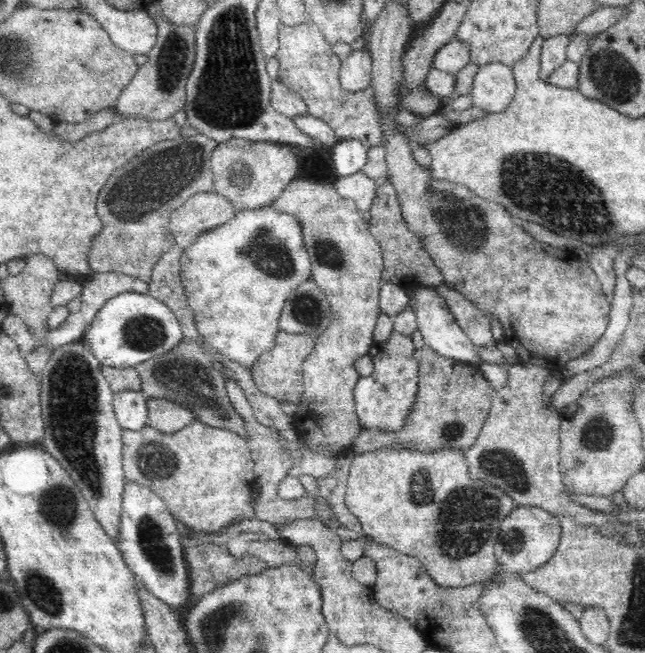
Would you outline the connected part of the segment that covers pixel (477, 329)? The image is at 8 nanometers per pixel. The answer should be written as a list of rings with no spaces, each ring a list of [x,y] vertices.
[[[444,283],[436,285],[436,291],[444,297],[456,322],[476,347],[496,345],[497,340],[490,331],[490,318],[482,313],[482,309],[478,309],[472,301]]]

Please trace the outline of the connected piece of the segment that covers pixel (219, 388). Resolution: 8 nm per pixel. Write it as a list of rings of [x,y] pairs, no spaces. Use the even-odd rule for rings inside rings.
[[[182,339],[170,352],[141,362],[135,366],[135,369],[141,378],[141,391],[147,399],[172,399],[192,409],[195,420],[236,432],[247,440],[244,421],[229,399],[226,378],[213,367],[213,362],[205,355],[199,344]]]

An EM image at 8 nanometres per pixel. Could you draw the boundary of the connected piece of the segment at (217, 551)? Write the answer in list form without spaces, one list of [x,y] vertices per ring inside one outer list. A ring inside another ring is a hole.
[[[188,539],[184,547],[185,559],[187,560],[189,569],[189,592],[191,595],[188,609],[194,607],[198,603],[198,600],[205,594],[208,594],[208,592],[214,592],[216,588],[232,584],[232,581],[238,580],[242,576],[261,573],[268,568],[267,562],[256,556],[246,555],[236,559],[226,549],[225,544]]]

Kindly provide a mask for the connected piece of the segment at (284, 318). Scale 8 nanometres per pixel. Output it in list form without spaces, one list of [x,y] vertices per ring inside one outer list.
[[[314,279],[290,293],[278,321],[280,331],[320,336],[331,323],[329,300]]]

